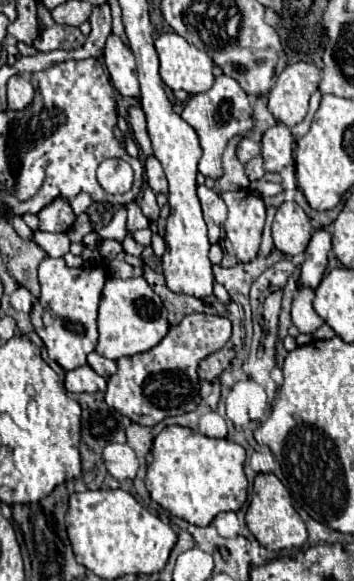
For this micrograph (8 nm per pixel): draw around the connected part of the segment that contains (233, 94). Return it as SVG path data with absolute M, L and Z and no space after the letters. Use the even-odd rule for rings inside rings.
M220 75L220 77L216 77L214 87L210 91L194 95L184 105L182 117L188 125L194 127L194 131L200 137L200 147L204 153L202 153L202 159L198 163L198 171L206 177L218 179L222 175L222 153L226 149L228 139L232 139L238 133L248 135L252 129L252 107L250 107L246 91L232 77Z

